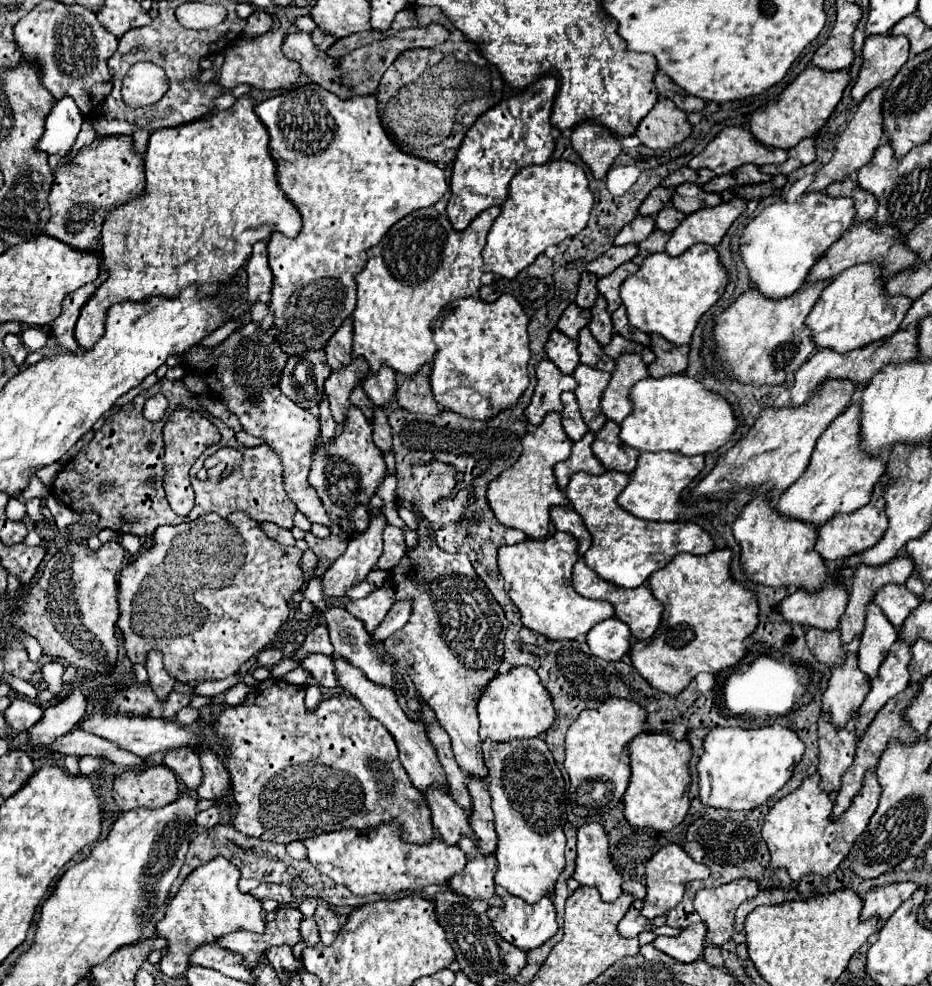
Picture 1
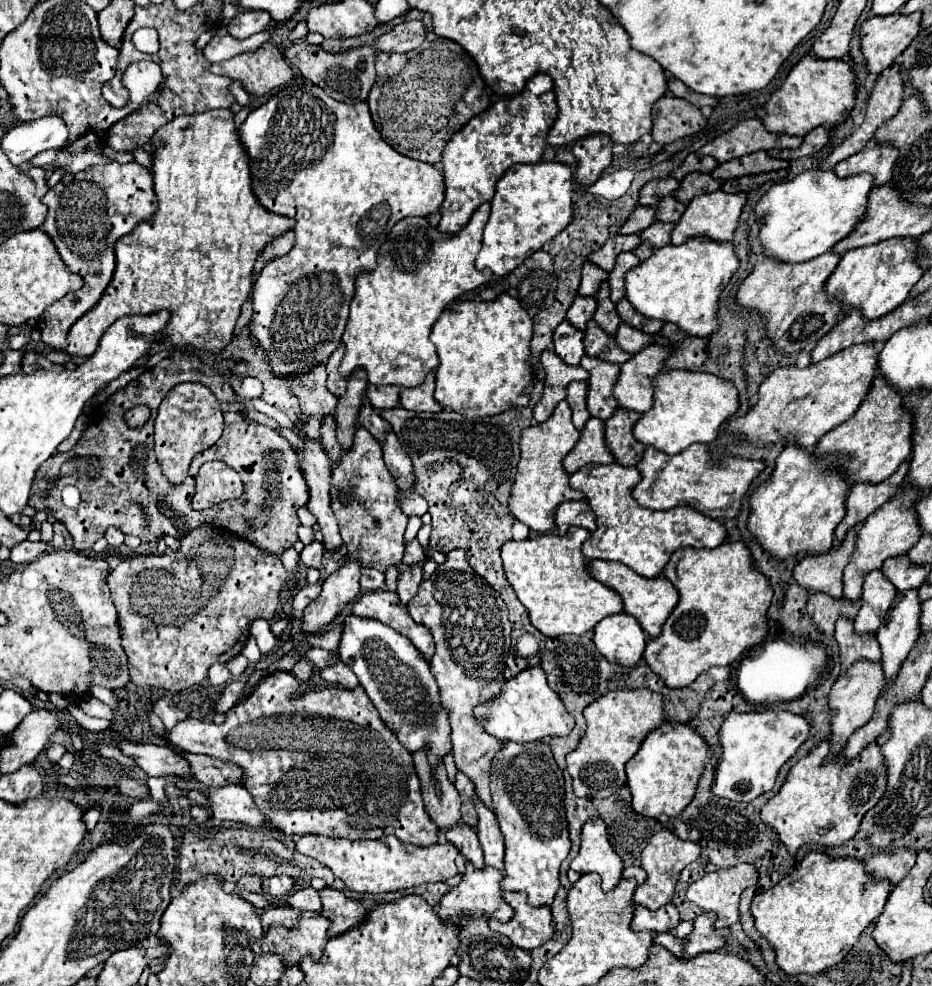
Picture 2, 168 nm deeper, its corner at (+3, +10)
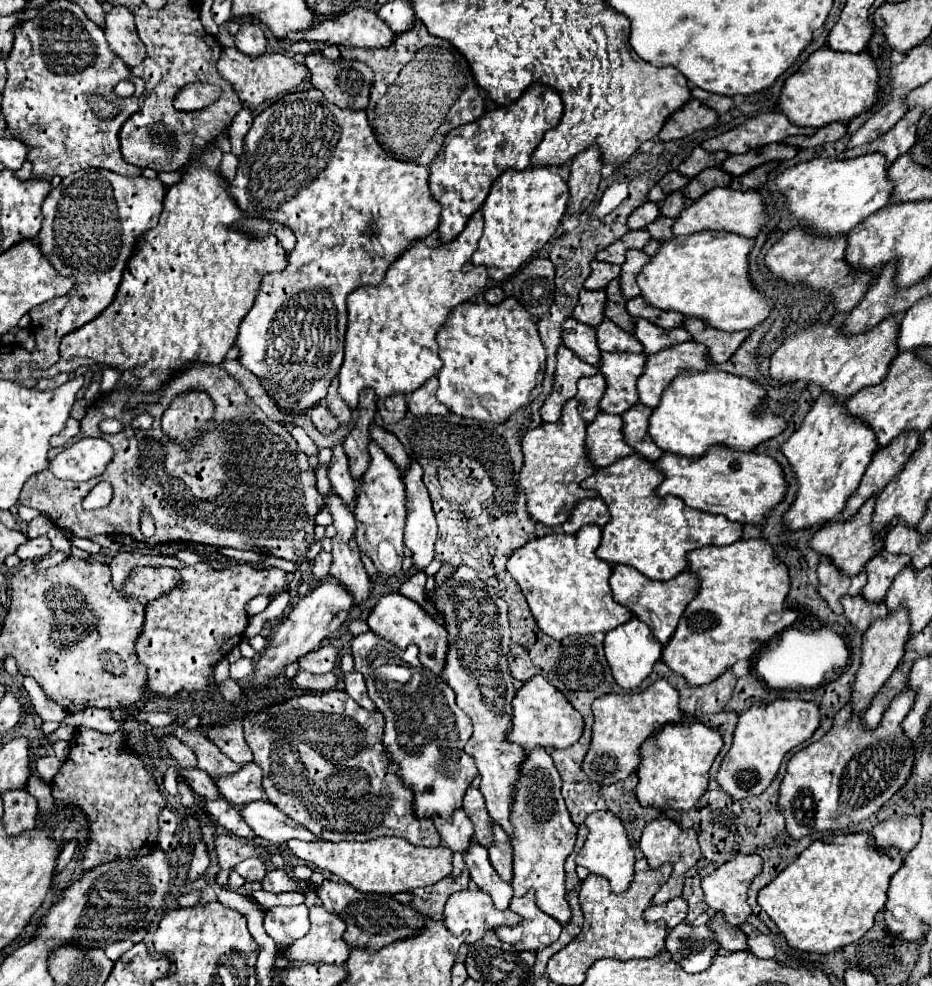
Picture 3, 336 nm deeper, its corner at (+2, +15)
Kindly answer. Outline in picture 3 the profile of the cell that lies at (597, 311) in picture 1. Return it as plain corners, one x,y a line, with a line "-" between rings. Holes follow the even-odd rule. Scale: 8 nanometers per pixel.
619,279
611,281
611,285
605,289
607,293
607,313
605,317
611,319
615,325
619,325
623,331
633,331
635,329
635,319
627,313
627,299
621,293

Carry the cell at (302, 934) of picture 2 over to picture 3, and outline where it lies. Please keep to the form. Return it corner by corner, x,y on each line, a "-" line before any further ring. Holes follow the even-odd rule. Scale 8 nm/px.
321,905
309,909
309,919
309,933
291,947
287,947
287,953
283,955
291,961
343,965
351,953
349,945
343,941
347,925
335,913
325,911

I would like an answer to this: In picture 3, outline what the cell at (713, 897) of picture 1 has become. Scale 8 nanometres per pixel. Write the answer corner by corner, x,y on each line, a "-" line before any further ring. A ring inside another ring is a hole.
739,855
727,861
725,865
721,865
719,869
715,869
713,873
709,873
701,885
705,891
705,903
709,905
709,909
713,909
715,913
723,913
731,925
745,923
745,919
751,915
751,907
747,905
747,889
755,879
755,875
761,871
761,865
763,861
759,855

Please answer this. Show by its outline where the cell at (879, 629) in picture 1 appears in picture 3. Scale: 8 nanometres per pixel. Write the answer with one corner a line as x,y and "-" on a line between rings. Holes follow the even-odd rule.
887,551
877,553
867,565
865,571
869,575
867,585
863,587
861,595
871,601
871,603
879,603
885,599
887,589
891,587
891,581
895,579
895,575
899,573
899,569
903,569
907,563
911,561
911,557
905,555
893,555

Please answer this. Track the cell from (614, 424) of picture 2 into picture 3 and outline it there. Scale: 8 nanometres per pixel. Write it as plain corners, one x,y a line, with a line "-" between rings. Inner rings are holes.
643,403
633,405
629,413
621,415
623,421
625,421
623,435
625,435
625,441
637,453
641,453
643,457
647,457
651,461
657,461
663,455
663,451
649,437
649,417
651,417
651,413
653,413
653,409
643,405

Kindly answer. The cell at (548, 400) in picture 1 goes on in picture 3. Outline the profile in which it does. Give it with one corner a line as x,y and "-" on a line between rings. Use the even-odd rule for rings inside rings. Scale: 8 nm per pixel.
561,345
557,351
557,373
553,393
547,397
541,409
543,421
559,421
563,405
577,393
577,381
581,377
595,375
597,371
597,367
591,367
589,363
581,361
571,349

